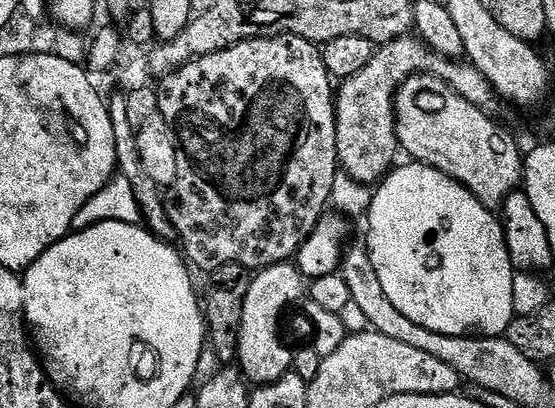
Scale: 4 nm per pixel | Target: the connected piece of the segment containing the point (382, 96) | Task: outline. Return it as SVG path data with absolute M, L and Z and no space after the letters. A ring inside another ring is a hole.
M412 35L400 37L397 41L381 45L373 52L367 67L358 71L358 75L354 75L349 81L343 82L334 97L336 107L336 159L339 168L346 174L348 180L356 181L359 185L372 187L375 186L375 181L382 180L391 171L392 164L396 161L396 153L401 152L400 140L396 134L396 92L405 81L411 81L417 75L438 77L451 92L456 93L466 103L483 110L488 115L495 114L498 98L492 91L492 85L471 63L453 63L447 58L439 57L423 41Z

